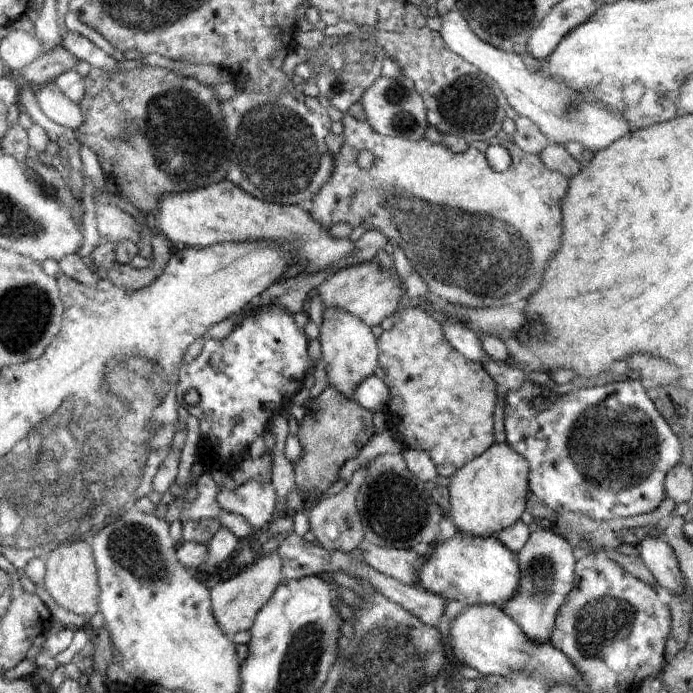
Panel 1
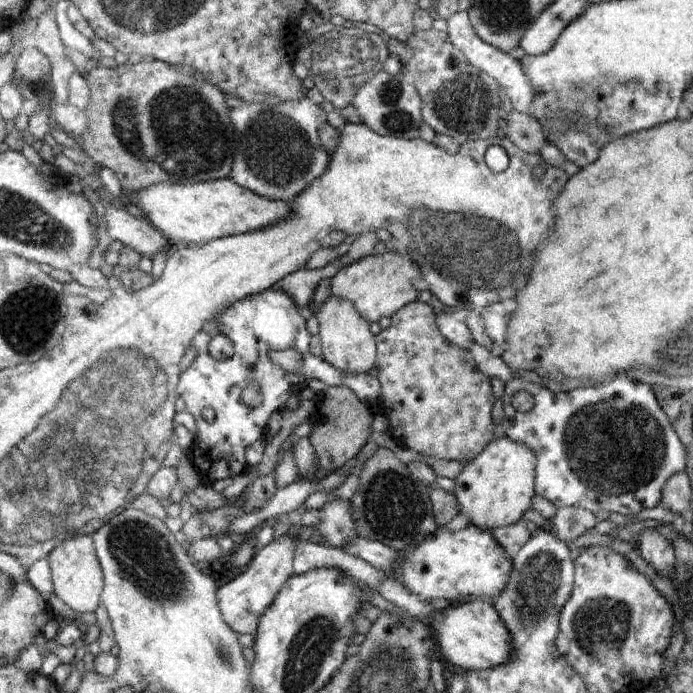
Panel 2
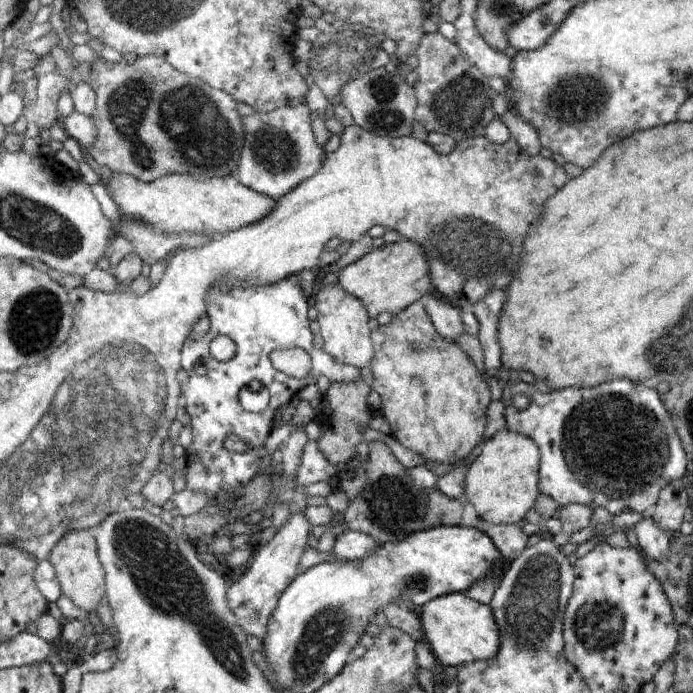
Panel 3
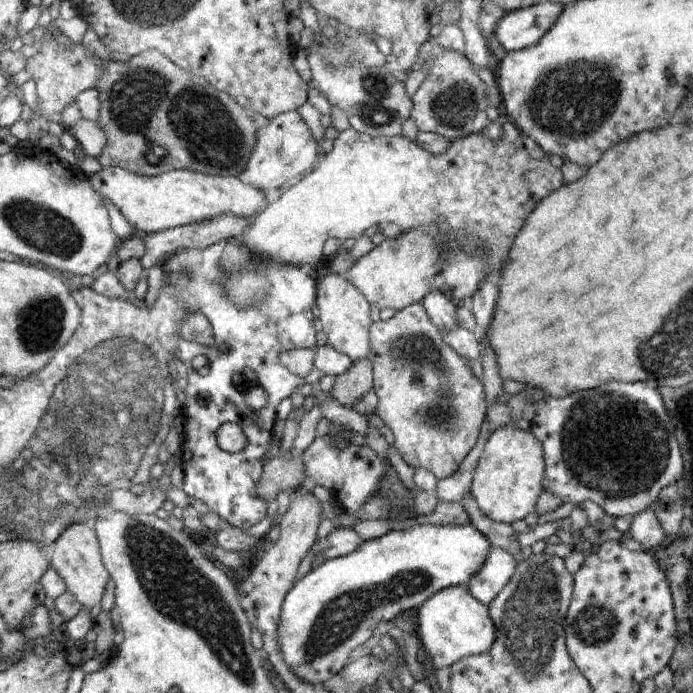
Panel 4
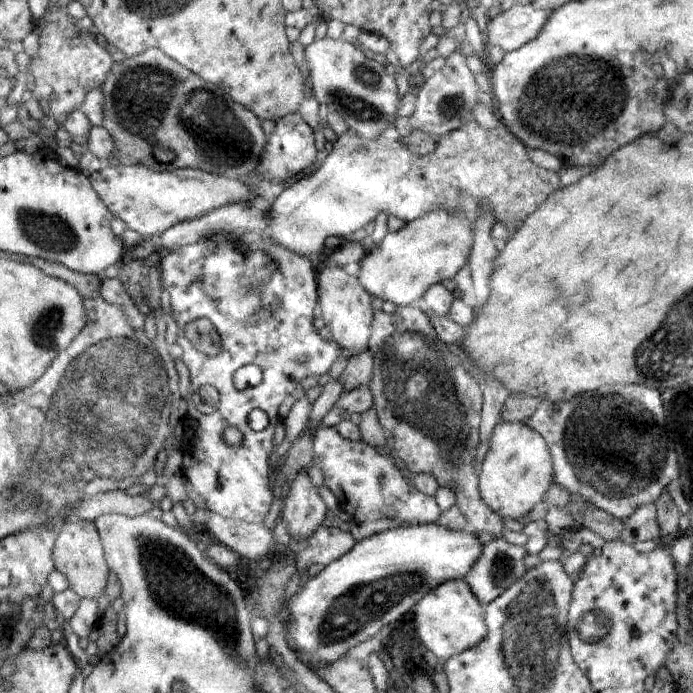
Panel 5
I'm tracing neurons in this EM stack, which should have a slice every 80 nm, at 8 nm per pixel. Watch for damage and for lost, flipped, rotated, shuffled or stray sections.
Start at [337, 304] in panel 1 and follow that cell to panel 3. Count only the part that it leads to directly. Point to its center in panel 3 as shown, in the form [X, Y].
[389, 280]

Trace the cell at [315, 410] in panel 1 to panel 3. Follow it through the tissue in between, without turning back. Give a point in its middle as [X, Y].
[342, 428]

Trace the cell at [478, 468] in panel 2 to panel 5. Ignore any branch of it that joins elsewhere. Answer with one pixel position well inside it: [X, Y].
[518, 470]

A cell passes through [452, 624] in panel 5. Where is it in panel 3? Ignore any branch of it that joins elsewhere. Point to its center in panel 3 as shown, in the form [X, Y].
[458, 630]

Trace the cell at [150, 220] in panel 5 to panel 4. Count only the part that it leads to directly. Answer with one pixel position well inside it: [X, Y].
[152, 205]

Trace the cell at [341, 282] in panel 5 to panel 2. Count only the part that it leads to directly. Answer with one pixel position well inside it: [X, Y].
[347, 344]

